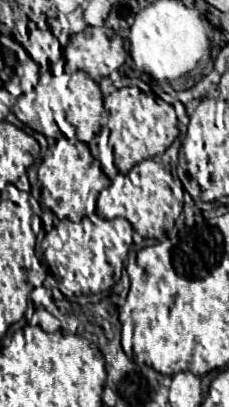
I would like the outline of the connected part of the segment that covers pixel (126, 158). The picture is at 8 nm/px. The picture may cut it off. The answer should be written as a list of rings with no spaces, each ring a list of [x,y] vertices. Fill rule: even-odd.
[[[122,87],[110,97],[108,127],[104,126],[98,134],[98,160],[104,173],[115,178],[118,173],[128,173],[136,163],[162,155],[178,137],[178,119],[174,107],[156,95],[146,95],[138,87]],[[110,136],[110,142],[109,142]]]

